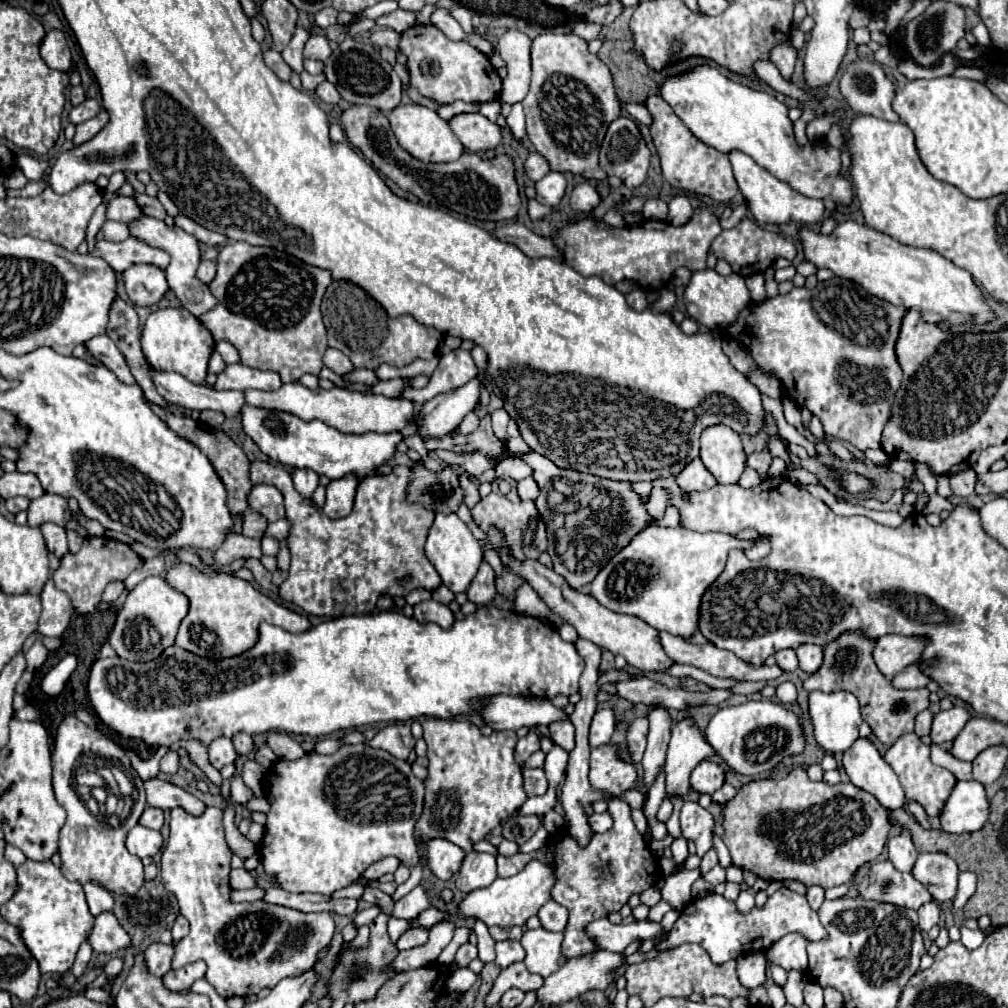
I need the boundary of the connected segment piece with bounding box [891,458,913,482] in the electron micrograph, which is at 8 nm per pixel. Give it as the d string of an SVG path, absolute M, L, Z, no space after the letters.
M893 459L893 462L891 462L891 468L893 470L896 470L897 473L903 474L905 476L905 480L909 482L909 476L913 474L913 464L909 461L904 461L900 459Z

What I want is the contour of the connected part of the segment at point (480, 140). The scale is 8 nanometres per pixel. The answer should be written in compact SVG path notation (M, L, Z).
M457 114L449 120L449 126L469 152L495 150L501 144L501 128L483 114Z

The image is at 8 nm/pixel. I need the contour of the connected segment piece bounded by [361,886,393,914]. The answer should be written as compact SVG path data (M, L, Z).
M367 886L361 898L363 898L365 902L369 902L369 904L377 904L377 906L381 906L383 912L387 912L387 914L393 912L393 900L391 900L391 896L387 896L385 892L381 892L379 888L371 888L371 886Z

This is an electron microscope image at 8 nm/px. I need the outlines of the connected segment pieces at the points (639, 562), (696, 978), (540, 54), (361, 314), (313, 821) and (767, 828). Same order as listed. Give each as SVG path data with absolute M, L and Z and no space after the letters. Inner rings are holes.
M649 526L631 538L591 582L591 596L619 614L631 614L657 630L673 636L691 636L697 632L697 608L701 596L723 572L731 548L749 548L751 542L737 540L721 532L695 532L687 528Z
M681 944L673 950L661 952L657 958L631 964L625 972L627 978L627 992L641 996L645 1006L653 1006L663 996L689 996L691 992L699 992L701 996L725 996L737 998L747 996L747 988L743 988L735 974L735 960L725 964L713 964L709 954L699 944Z
M552 30L531 42L531 66L531 88L523 100L527 138L547 158L551 170L571 172L585 180L605 180L607 174L599 166L599 146L607 126L621 116L609 68L589 54L583 38Z
M333 280L327 286L327 292L321 302L321 314L323 322L327 328L327 342L331 348L341 350L351 358L355 368L367 368L367 370L377 370L383 362L389 366L407 366L417 358L433 358L437 354L437 346L441 342L441 334L433 328L427 328L419 324L413 316L397 316L395 318L395 340L383 340L383 320L387 326L387 314L383 312L381 304L375 302L363 288L359 288L353 282L347 280ZM333 320L335 320L335 330L333 330ZM429 352L429 354L427 354Z
M351 744L351 746L341 746L335 754L329 754L329 756L317 756L315 752L309 752L309 754L305 754L299 760L277 760L273 764L269 776L267 776L267 782L269 782L267 800L269 800L271 808L267 812L265 834L263 834L263 842L259 846L259 852L261 852L261 864L265 868L265 872L269 876L273 876L283 890L295 892L295 894L303 894L303 892L311 892L311 894L333 894L335 890L341 890L341 888L353 884L373 862L377 862L381 858L397 856L401 862L419 862L419 848L417 848L417 844L413 840L413 828L415 828L413 824L421 816L425 786L421 784L419 778L413 776L411 766L409 766L407 760L393 758L389 752L369 748L367 744Z
M795 768L787 778L781 780L751 780L743 784L735 798L723 804L723 836L721 840L731 852L733 866L749 870L755 876L771 882L799 880L805 886L833 888L847 884L859 866L873 862L883 852L887 834L891 830L889 812L877 804L869 792L847 784L829 786L825 782L811 782L803 768Z

